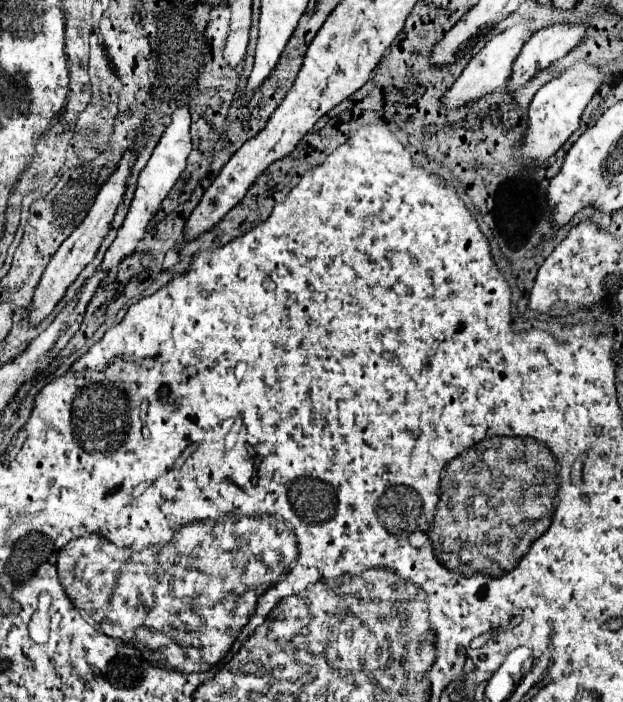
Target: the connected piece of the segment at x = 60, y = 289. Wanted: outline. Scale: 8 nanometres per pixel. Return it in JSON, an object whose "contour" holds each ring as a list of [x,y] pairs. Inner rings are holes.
{"contour":[[[132,150],[124,154],[124,158],[120,160],[118,170],[116,170],[116,172],[106,180],[106,184],[100,188],[100,192],[98,192],[98,196],[96,196],[96,202],[92,204],[88,216],[84,218],[84,222],[62,242],[62,246],[58,248],[58,252],[56,252],[54,258],[50,260],[46,272],[42,274],[40,284],[38,284],[38,288],[36,288],[34,300],[32,300],[32,310],[30,310],[30,322],[32,322],[32,324],[42,322],[42,320],[54,310],[56,302],[64,296],[66,288],[76,280],[76,276],[82,272],[82,268],[94,258],[94,254],[96,254],[96,250],[98,250],[102,238],[106,236],[106,232],[108,232],[108,228],[110,228],[110,222],[112,222],[112,218],[114,218],[114,212],[116,212],[118,204],[122,202],[122,196],[124,196],[124,192],[126,192],[126,178],[128,178],[128,174],[130,174],[130,160],[132,160],[132,158],[134,158],[134,152],[132,152]]]}

